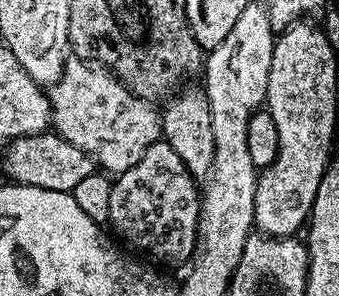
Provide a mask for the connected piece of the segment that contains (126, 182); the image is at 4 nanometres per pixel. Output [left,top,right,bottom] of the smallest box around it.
[108,139,200,266]

